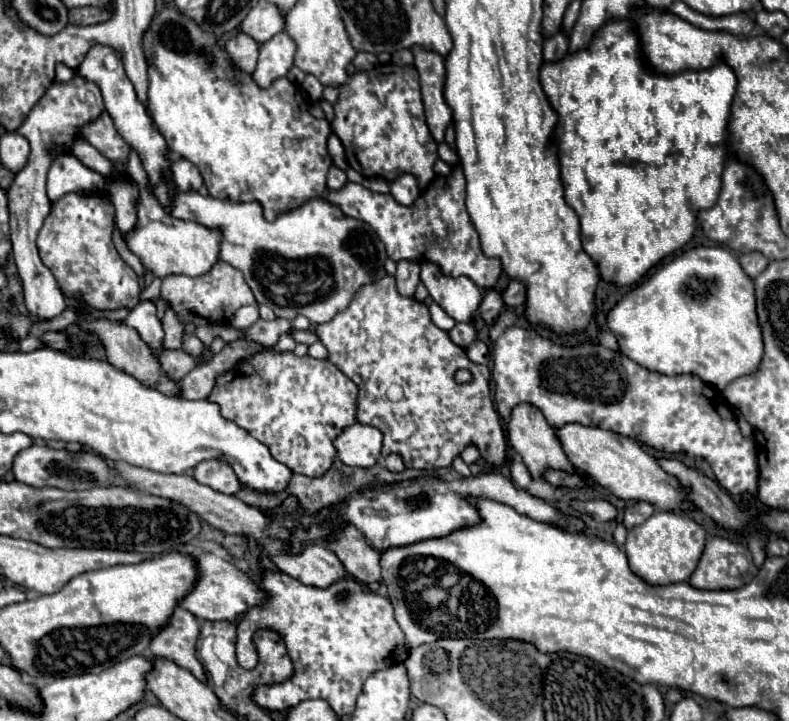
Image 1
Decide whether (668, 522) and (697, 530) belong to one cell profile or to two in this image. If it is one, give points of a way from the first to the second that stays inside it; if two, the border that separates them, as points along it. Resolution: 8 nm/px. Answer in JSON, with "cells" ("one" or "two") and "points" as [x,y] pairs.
{"cells":"one","points":[[683,525]]}

